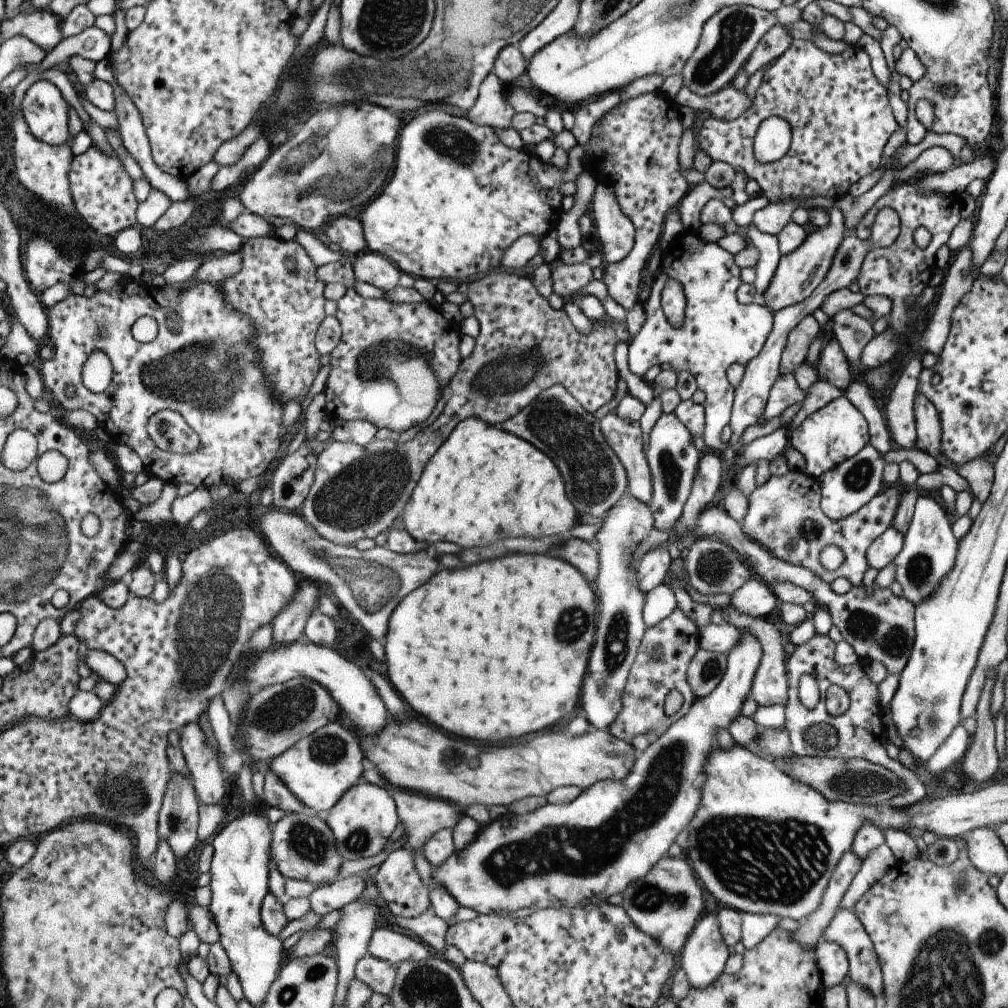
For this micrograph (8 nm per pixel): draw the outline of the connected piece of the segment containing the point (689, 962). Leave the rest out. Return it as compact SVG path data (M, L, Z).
M717 914L703 916L691 930L685 946L679 952L677 966L687 972L691 988L709 988L723 972L727 960L727 944L721 936Z

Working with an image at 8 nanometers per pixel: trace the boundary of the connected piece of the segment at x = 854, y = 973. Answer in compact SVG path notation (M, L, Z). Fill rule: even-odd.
M849 910L845 912L835 912L835 916L831 918L829 926L823 930L821 940L825 942L825 946L841 946L847 954L849 960L849 976L851 982L863 986L865 990L869 990L873 996L881 996L883 994L883 974L881 974L881 964L877 960L877 954L873 950L871 938L865 932L865 928L861 926L861 922L857 920L857 916Z

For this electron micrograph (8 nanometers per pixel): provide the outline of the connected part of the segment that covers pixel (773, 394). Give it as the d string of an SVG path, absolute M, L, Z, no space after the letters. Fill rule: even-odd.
M781 374L775 380L775 384L771 386L767 406L765 406L765 412L763 412L761 418L765 418L765 420L779 418L785 408L789 408L791 404L803 402L803 400L805 400L805 390L797 388L793 374Z

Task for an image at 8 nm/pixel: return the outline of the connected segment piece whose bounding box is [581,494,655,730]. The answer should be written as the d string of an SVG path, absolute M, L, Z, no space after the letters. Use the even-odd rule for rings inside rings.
M623 494L607 510L601 524L597 524L599 528L593 542L599 548L599 574L595 576L599 592L599 636L595 636L595 652L591 652L591 672L587 672L587 680L583 680L581 704L581 714L589 720L591 730L607 730L619 716L625 682L647 630L643 622L647 592L639 588L637 566L631 562L631 556L651 534L653 522L653 512L645 502Z

